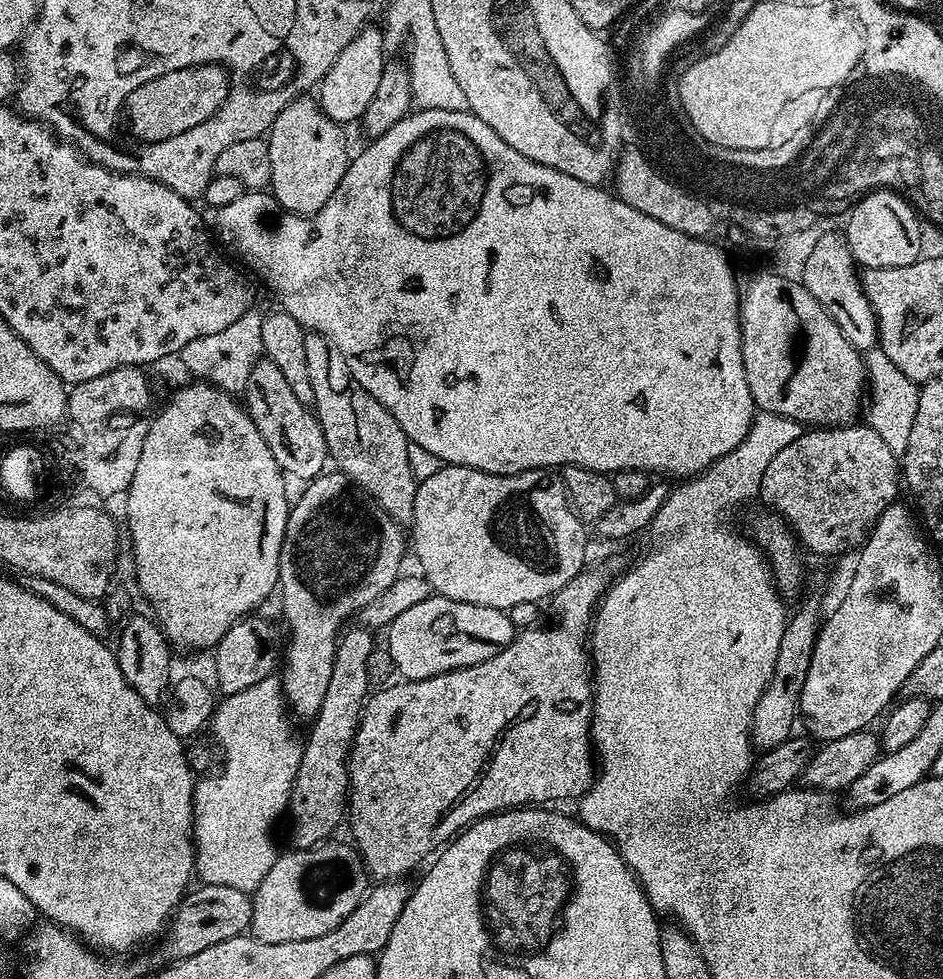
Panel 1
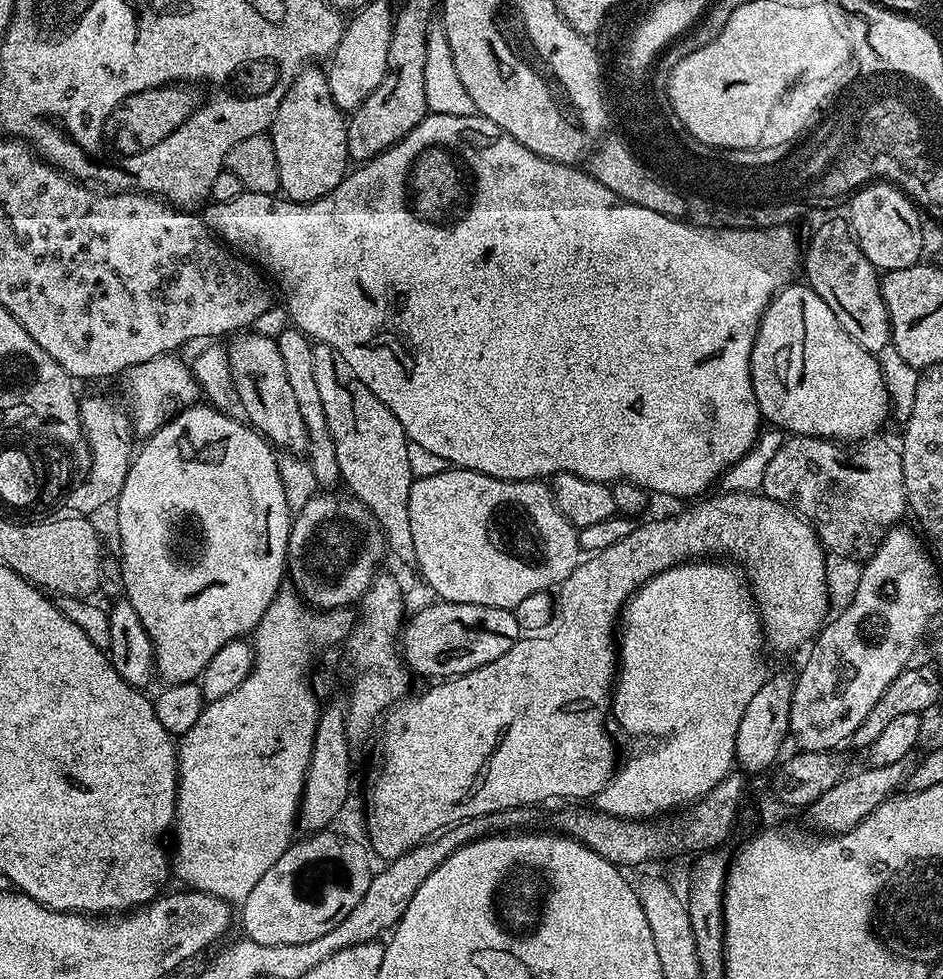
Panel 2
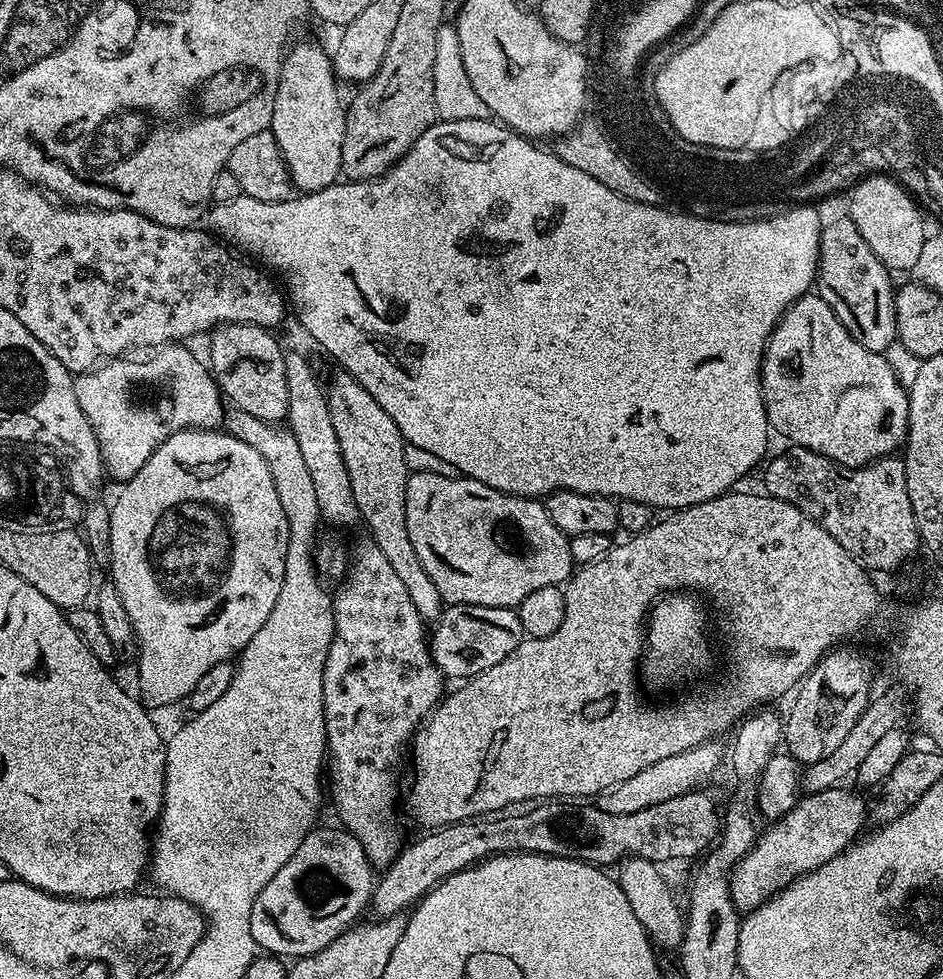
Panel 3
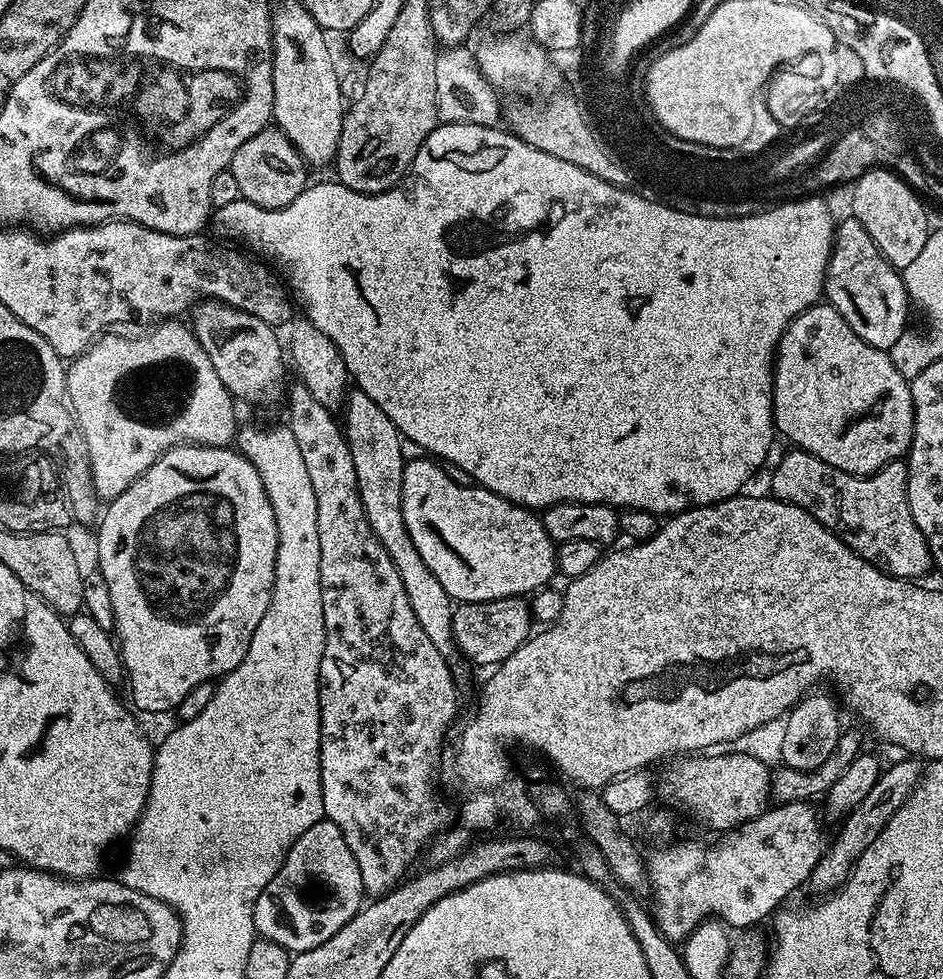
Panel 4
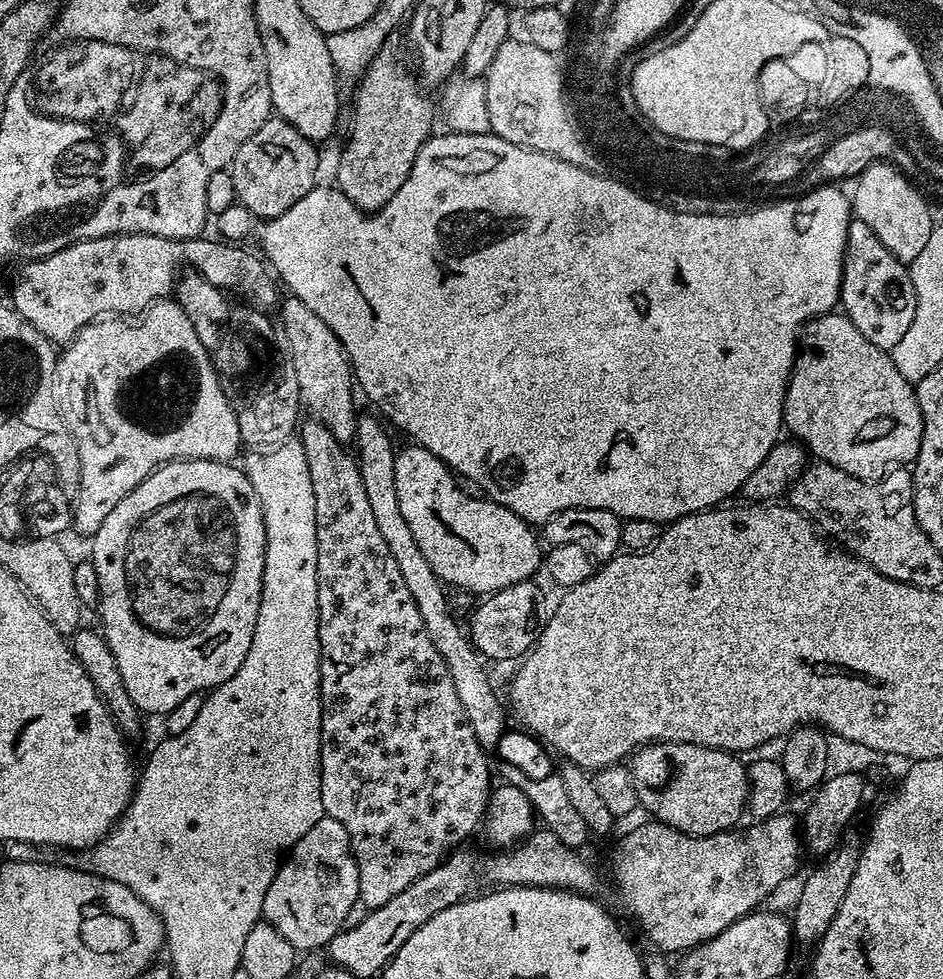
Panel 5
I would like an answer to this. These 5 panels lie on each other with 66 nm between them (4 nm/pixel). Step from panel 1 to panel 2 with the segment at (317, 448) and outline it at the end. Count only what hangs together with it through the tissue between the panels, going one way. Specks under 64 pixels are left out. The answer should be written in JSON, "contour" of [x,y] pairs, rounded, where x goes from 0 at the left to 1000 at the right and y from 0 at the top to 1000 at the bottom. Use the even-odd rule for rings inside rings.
{"contour":[[[255,341],[249,344],[250,347],[246,351],[246,355],[241,356],[242,369],[244,370],[244,382],[246,383],[246,389],[248,390],[248,398],[252,398],[252,407],[257,407],[257,415],[261,415],[261,423],[263,424],[262,432],[266,436],[270,437],[285,454],[292,456],[294,459],[300,460],[305,464],[322,464],[327,461],[327,440],[324,439],[324,431],[320,431],[320,423],[316,419],[316,411],[312,408],[312,397],[308,395],[308,389],[303,382],[303,373],[299,370],[299,362],[295,362],[295,353],[292,346],[286,342],[284,343],[263,343],[267,341]]]}

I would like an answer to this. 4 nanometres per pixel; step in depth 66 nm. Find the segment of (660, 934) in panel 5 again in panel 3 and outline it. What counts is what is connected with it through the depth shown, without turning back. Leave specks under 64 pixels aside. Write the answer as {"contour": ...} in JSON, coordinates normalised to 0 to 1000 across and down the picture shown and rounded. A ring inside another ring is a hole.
{"contour":[[[892,803],[849,812],[832,834],[818,839],[774,892],[777,925],[789,934],[807,927],[847,895],[857,895],[892,873],[913,853],[912,845],[918,842],[920,823],[917,814],[908,809]]]}

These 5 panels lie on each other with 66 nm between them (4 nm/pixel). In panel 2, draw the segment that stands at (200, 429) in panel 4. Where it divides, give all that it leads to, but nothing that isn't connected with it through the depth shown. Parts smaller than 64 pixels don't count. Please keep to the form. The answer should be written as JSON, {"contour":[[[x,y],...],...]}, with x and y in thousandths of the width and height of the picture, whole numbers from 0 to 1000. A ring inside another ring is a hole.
{"contour":[[[179,362],[143,372],[141,376],[135,376],[126,385],[125,391],[131,399],[130,408],[140,426],[140,436],[145,446],[162,445],[188,421],[209,412],[213,403],[212,394],[204,385],[203,375],[196,369],[194,372],[189,365],[190,363]]]}

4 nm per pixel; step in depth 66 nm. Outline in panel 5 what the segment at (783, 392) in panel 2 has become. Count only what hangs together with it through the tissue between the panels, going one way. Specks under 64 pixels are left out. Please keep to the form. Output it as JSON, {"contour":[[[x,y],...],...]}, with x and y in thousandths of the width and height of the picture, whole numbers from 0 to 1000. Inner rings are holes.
{"contour":[[[883,317],[875,319],[872,323],[862,323],[860,327],[852,332],[850,338],[846,343],[844,369],[840,372],[840,381],[836,383],[836,397],[831,399],[831,437],[835,440],[840,440],[841,443],[839,442],[839,444],[860,465],[862,462],[865,465],[862,467],[866,471],[884,476],[911,490],[932,490],[933,487],[938,486],[947,478],[963,476],[970,471],[973,460],[978,456],[979,434],[978,419],[973,415],[973,407],[971,406],[968,389],[957,386],[957,382],[952,382],[952,374],[948,374],[945,363],[938,356],[927,353],[927,349],[923,349],[923,345],[918,345],[918,341],[914,341],[914,337],[910,337],[910,333],[906,333],[906,329],[901,329],[899,323]]]}

